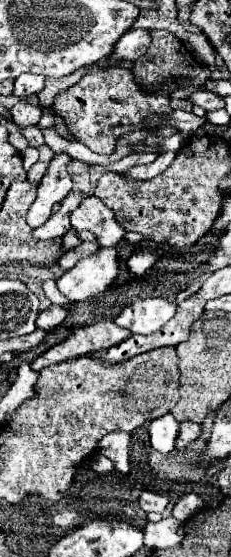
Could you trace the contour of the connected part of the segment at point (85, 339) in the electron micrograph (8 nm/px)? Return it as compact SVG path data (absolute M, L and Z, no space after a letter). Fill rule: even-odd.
M111 319L99 321L95 325L73 331L71 337L67 337L59 345L53 345L49 351L39 355L31 363L31 369L39 373L43 367L57 365L57 363L71 361L71 359L77 359L77 357L83 357L83 355L91 355L95 351L109 349L109 347L119 345L121 341L125 341L129 335L131 333L127 329L121 329L121 327L113 325Z

